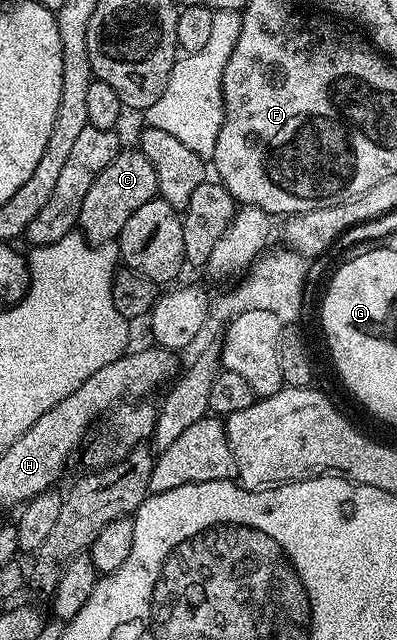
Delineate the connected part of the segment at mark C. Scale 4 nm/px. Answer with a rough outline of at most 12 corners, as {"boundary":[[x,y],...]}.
{"boundary":[[138,149],[120,150],[89,185],[78,230],[118,240],[156,198],[157,175]]}

